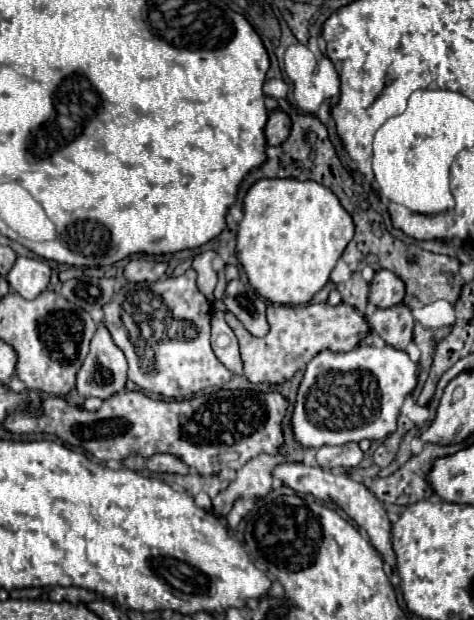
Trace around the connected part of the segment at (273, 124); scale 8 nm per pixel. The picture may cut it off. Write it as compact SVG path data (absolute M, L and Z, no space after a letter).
M275 109L269 113L269 119L267 119L267 125L265 125L265 139L267 139L267 145L281 145L291 133L291 119L289 115L285 115L283 111Z

